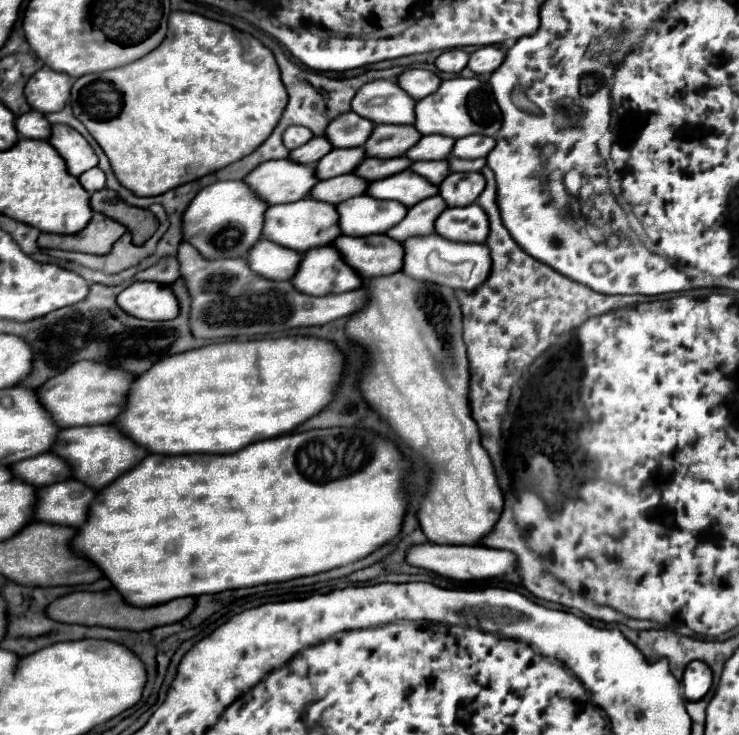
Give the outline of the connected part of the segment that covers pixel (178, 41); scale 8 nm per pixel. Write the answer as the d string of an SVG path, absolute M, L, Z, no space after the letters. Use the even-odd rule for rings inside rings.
M172 12L168 16L168 34L160 46L156 46L152 52L148 52L144 58L140 58L132 64L126 64L126 66L120 66L114 70L96 72L96 74L86 74L86 76L78 78L72 86L70 104L72 104L74 116L86 126L86 130L92 134L92 138L100 144L100 148L108 156L110 166L112 166L116 178L120 180L120 184L124 188L128 188L130 192L134 192L136 196L160 196L172 188L178 188L186 182L194 182L206 174L212 174L212 172L252 154L274 130L276 122L280 120L280 114L284 112L284 106L288 104L288 94L284 90L284 84L280 78L280 68L276 66L274 54L258 38L254 38L248 32L240 32L240 30L232 28L230 24L210 20L210 18L204 18L194 12ZM104 84L110 84L112 90L104 90L102 88Z

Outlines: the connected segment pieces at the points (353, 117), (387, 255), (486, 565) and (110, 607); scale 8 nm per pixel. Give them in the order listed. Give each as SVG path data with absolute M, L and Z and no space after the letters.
M350 110L334 118L328 124L324 136L328 138L328 142L332 142L334 148L352 148L352 146L364 146L372 130L374 130L372 122Z
M376 234L372 238L336 238L334 246L348 258L348 264L364 278L378 278L396 274L402 270L404 246L386 234Z
M418 544L412 546L406 554L406 560L412 566L432 570L440 576L452 578L452 580L488 580L504 576L518 568L516 556L506 550L494 550L486 546L436 546L436 544Z
M118 590L108 592L72 592L68 596L62 596L54 600L48 606L48 616L56 622L66 624L84 624L84 626L106 626L106 628L124 628L124 630L152 630L156 626L174 624L182 618L186 618L194 608L196 598L178 598L172 602L164 602L158 606L148 608L136 608L130 606Z

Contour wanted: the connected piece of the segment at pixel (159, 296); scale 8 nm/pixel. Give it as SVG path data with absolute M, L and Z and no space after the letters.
M132 282L120 292L118 306L142 320L174 320L180 312L172 288L158 282Z

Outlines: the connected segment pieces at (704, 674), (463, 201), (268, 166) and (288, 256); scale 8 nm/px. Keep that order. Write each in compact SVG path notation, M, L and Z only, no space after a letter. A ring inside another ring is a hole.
M690 662L684 670L684 696L686 700L700 700L706 696L706 692L712 686L712 670L704 662Z
M454 172L440 184L440 196L448 206L470 206L480 196L484 186L486 180L480 172Z
M282 158L256 166L244 182L248 182L250 188L268 204L284 204L308 198L320 178L316 178L316 170L312 166Z
M266 238L256 242L248 252L250 268L270 280L292 280L300 262L302 254L296 254L296 250L284 250Z

